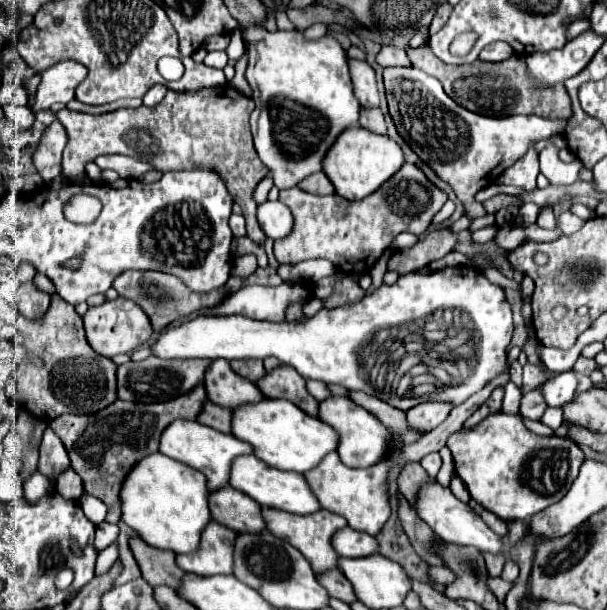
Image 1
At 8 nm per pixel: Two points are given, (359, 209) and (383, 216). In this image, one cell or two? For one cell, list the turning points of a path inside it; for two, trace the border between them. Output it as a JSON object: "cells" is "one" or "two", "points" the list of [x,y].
{"cells":"one","points":[[371,210]]}

